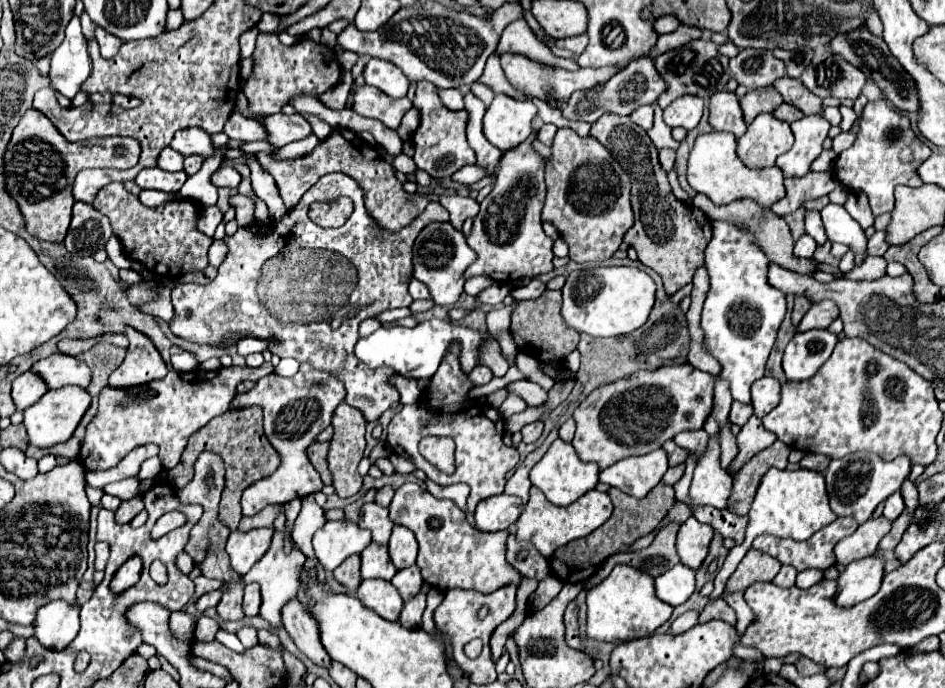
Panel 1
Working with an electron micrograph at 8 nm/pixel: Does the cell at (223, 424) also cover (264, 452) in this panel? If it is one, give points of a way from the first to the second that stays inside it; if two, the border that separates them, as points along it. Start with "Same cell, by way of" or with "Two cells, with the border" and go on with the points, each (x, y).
Same cell, by way of (243, 434)

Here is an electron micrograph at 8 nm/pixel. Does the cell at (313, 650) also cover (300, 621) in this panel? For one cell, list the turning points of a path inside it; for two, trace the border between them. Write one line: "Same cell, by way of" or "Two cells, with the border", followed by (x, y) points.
Same cell, by way of (304, 636)

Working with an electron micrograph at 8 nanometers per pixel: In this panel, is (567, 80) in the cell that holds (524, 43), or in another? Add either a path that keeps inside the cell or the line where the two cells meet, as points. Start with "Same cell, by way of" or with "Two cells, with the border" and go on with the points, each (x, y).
Two cells, with the border (500, 54), (509, 52), (524, 54), (530, 57), (530, 59), (535, 59), (548, 65), (563, 67), (567, 71), (578, 71), (581, 68)

